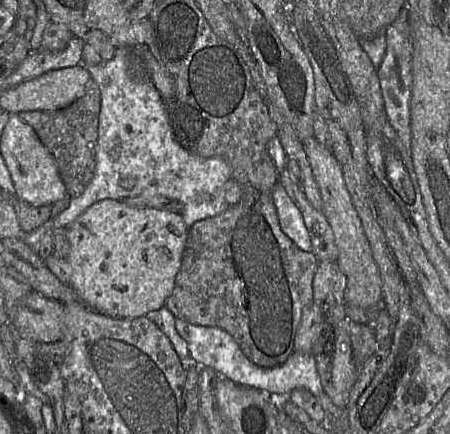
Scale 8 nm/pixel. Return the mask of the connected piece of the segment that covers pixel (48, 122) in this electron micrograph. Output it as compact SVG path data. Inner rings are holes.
M90 79L83 94L64 109L23 111L17 114L33 128L41 143L53 155L59 175L71 198L81 195L95 175L100 108L100 89L94 80Z

